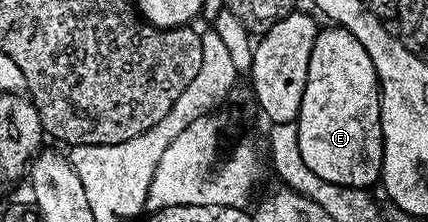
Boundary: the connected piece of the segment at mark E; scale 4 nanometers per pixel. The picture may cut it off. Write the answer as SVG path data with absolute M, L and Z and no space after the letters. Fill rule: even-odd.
M333 24L328 27L318 29L317 39L311 48L311 60L307 68L307 88L303 92L303 104L297 113L298 126L298 146L299 153L303 156L303 161L315 172L316 176L321 176L323 180L330 181L331 184L350 186L351 188L366 189L376 187L381 177L381 165L383 164L383 132L381 131L381 91L377 81L377 73L375 72L375 64L371 64L371 56L367 56L367 48L363 48L363 44L359 44L359 40L355 40L355 36L351 36L349 30L342 30L340 26Z

